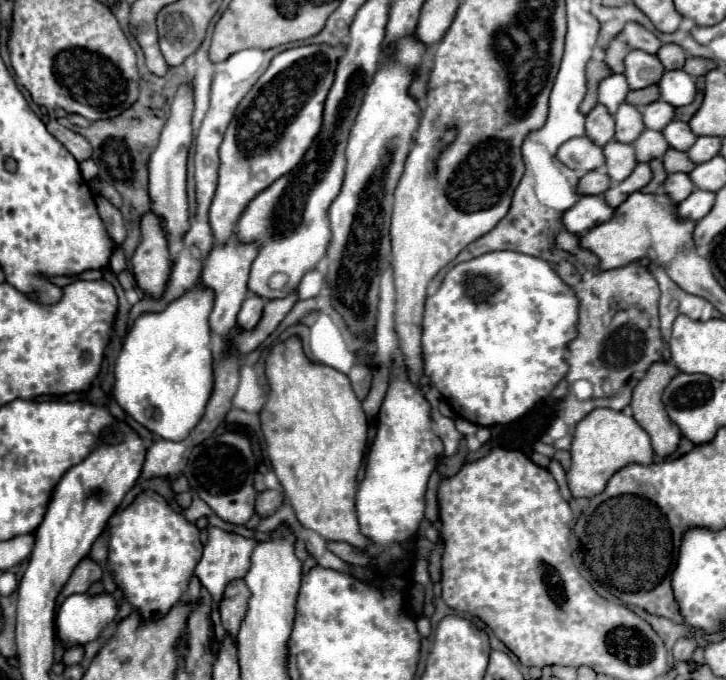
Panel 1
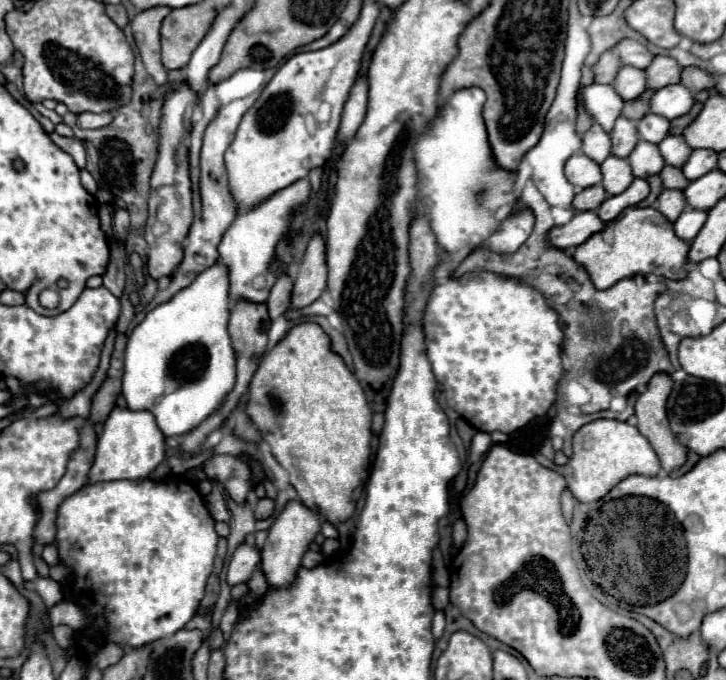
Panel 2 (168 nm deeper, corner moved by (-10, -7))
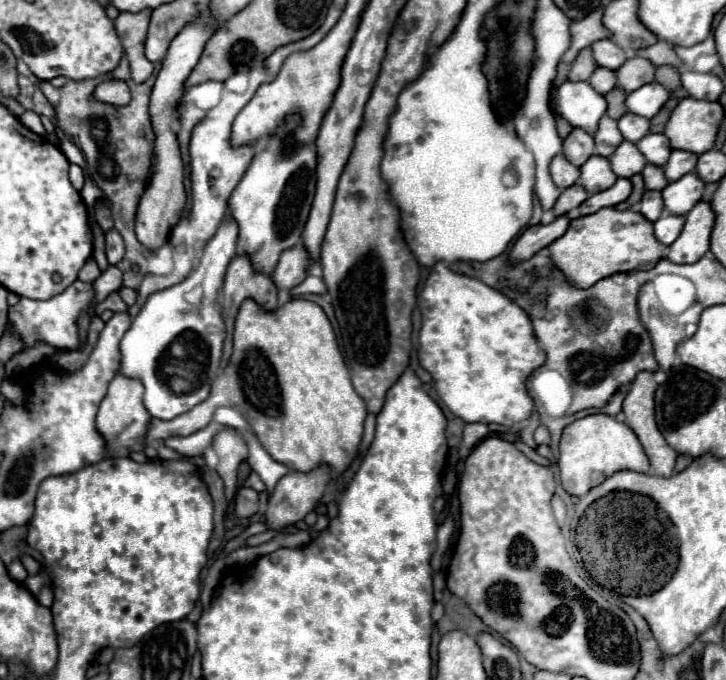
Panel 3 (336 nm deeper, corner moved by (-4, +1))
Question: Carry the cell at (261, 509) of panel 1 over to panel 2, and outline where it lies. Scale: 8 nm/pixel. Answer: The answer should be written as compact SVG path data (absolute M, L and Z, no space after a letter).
M265 497L265 499L259 499L257 507L255 507L255 519L269 519L275 511L275 501Z

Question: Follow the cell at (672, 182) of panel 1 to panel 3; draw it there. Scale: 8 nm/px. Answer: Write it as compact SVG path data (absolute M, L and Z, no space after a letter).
M645 191L643 199L637 205L637 211L649 219L649 221L657 221L663 215L663 203L661 203L661 193L659 191Z

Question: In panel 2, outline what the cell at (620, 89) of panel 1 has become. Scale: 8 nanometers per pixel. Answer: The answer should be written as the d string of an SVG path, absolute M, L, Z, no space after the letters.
M599 83L583 87L581 101L605 131L611 131L625 105L623 97L615 91L613 85L599 85Z

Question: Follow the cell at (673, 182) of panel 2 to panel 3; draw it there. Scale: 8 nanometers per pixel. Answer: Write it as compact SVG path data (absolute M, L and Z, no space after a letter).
M645 165L643 171L643 181L645 181L645 189L651 189L651 191L663 191L667 187L667 179L665 179L665 173L661 167L653 167L653 165Z

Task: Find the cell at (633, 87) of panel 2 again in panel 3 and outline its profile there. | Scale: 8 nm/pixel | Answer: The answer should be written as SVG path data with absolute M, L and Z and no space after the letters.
M597 67L597 69L593 71L593 75L589 77L589 83L591 83L591 87L593 87L597 93L605 95L605 93L609 93L609 91L615 87L617 79L613 79L613 71L609 71L609 69L605 69L605 67Z

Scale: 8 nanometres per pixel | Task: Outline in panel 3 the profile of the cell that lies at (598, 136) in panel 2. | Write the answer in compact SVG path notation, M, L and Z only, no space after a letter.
M573 129L563 141L563 155L575 165L581 167L593 155L593 137L587 131Z

